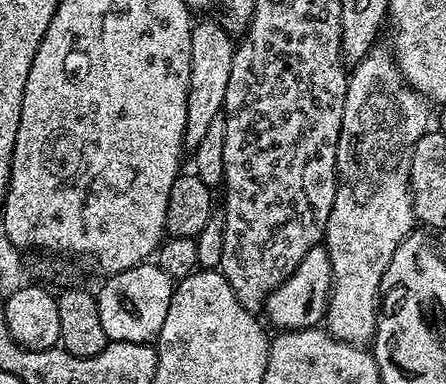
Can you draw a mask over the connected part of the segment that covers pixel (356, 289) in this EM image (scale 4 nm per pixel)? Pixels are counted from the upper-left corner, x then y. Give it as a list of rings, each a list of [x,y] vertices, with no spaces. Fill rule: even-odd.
[[[376,46],[365,57],[360,64],[354,65],[350,69],[349,79],[347,81],[347,93],[345,94],[345,110],[341,118],[341,134],[337,138],[337,166],[335,167],[335,197],[333,198],[333,210],[329,210],[329,222],[327,223],[327,235],[325,237],[325,247],[329,254],[329,262],[331,263],[331,297],[327,300],[327,312],[325,315],[325,328],[332,336],[336,336],[338,340],[344,340],[347,344],[366,345],[375,334],[375,319],[379,313],[379,287],[381,286],[381,278],[385,274],[385,270],[389,270],[389,261],[393,258],[397,246],[401,246],[401,242],[416,227],[415,211],[411,205],[411,159],[413,158],[413,150],[415,143],[424,136],[429,130],[427,124],[427,107],[428,101],[420,96],[414,88],[407,85],[407,79],[399,73],[399,68],[395,64],[394,55],[386,47]]]

